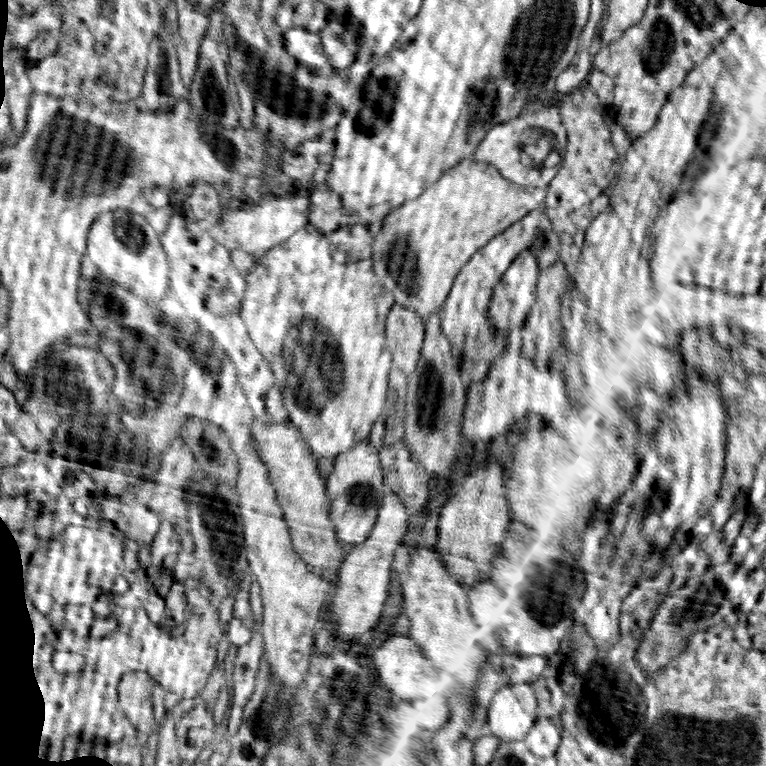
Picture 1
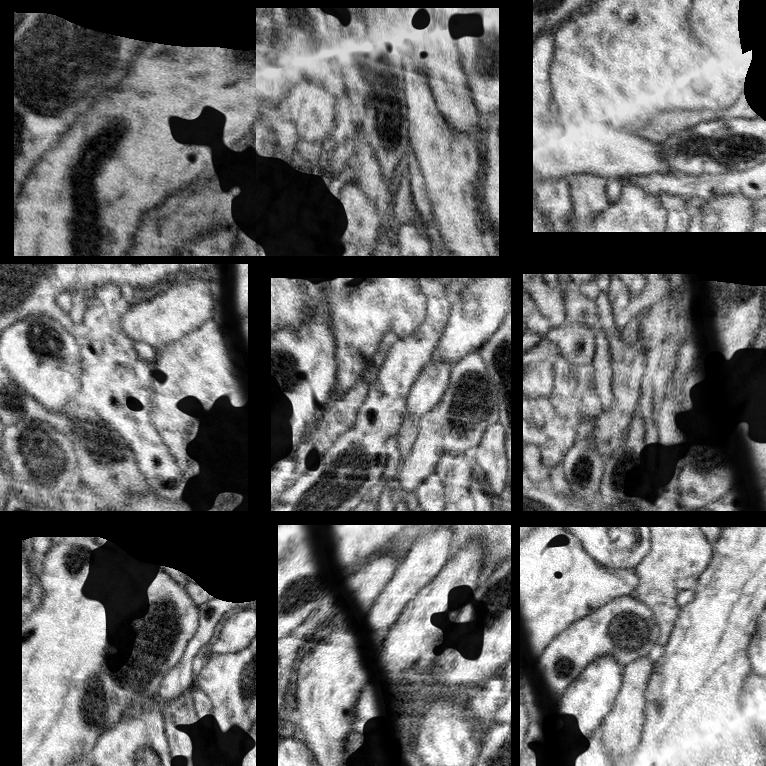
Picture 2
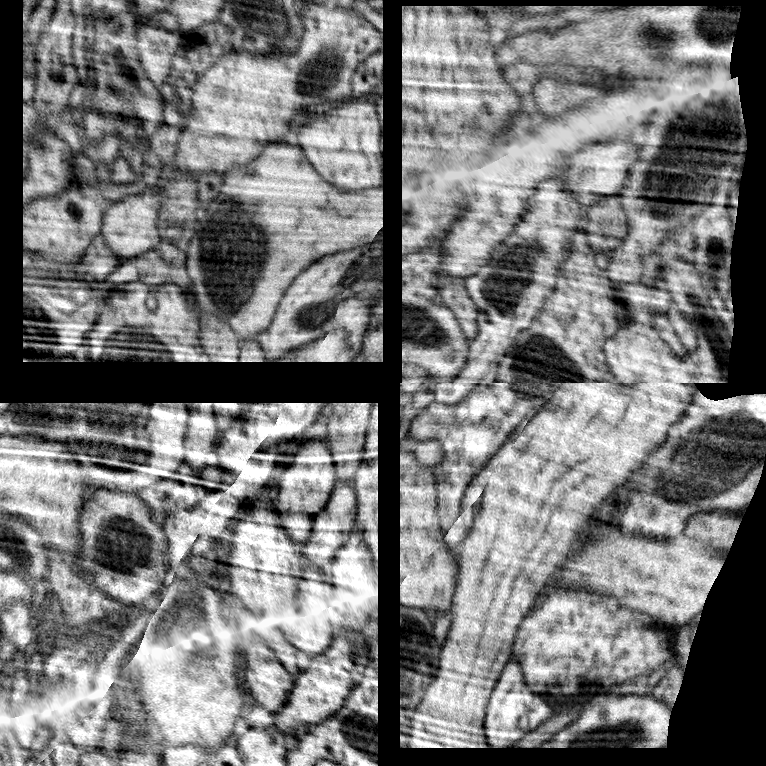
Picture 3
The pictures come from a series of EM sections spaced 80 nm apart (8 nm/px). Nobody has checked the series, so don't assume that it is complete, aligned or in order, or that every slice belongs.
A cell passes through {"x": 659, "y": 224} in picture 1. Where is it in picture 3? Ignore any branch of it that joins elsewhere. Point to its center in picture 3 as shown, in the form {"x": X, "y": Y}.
{"x": 511, "y": 711}

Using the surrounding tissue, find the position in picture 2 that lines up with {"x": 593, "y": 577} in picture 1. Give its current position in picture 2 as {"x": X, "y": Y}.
{"x": 434, "y": 687}

